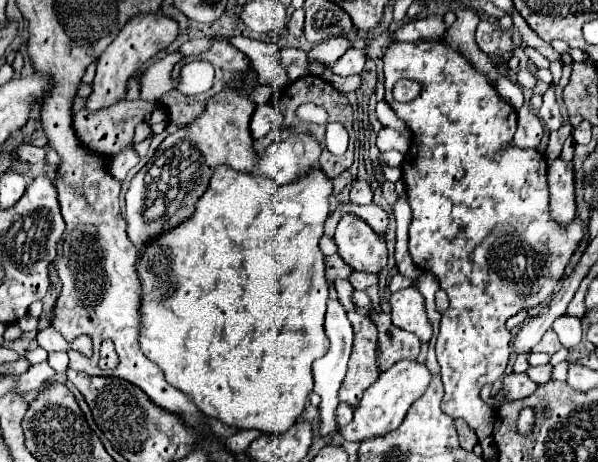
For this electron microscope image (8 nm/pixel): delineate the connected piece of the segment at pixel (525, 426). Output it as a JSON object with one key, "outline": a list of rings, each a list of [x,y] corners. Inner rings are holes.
{"outline":[[[526,408],[520,412],[520,418],[518,418],[518,430],[522,434],[530,434],[532,428],[534,428],[534,410],[532,408]]]}

